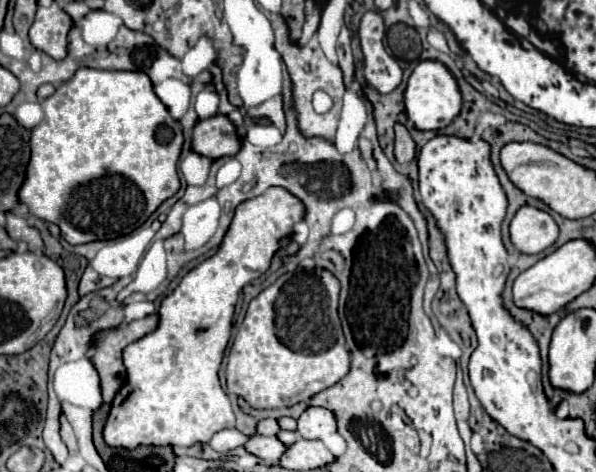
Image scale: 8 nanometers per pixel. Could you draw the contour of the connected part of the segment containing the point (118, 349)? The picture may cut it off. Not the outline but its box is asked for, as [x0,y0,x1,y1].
[93,315,159,403]

